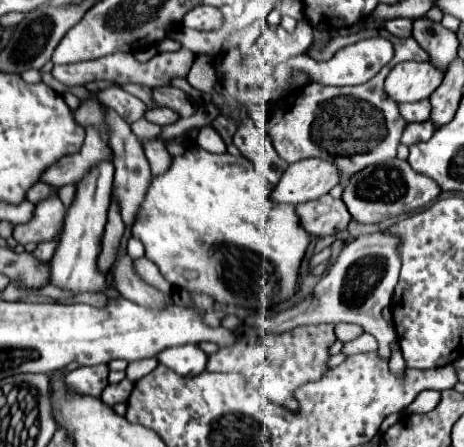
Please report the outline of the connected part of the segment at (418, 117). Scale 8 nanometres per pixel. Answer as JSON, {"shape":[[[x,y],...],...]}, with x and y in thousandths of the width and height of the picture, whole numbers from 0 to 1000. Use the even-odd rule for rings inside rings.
{"shape":[[[914,221],[905,230],[862,230],[862,257],[879,271],[918,271],[927,266],[927,226]]]}

